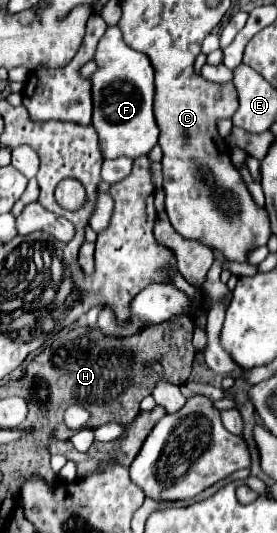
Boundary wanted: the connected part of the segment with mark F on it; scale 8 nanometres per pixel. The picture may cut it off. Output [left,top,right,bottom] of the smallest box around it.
[91,27,157,159]

